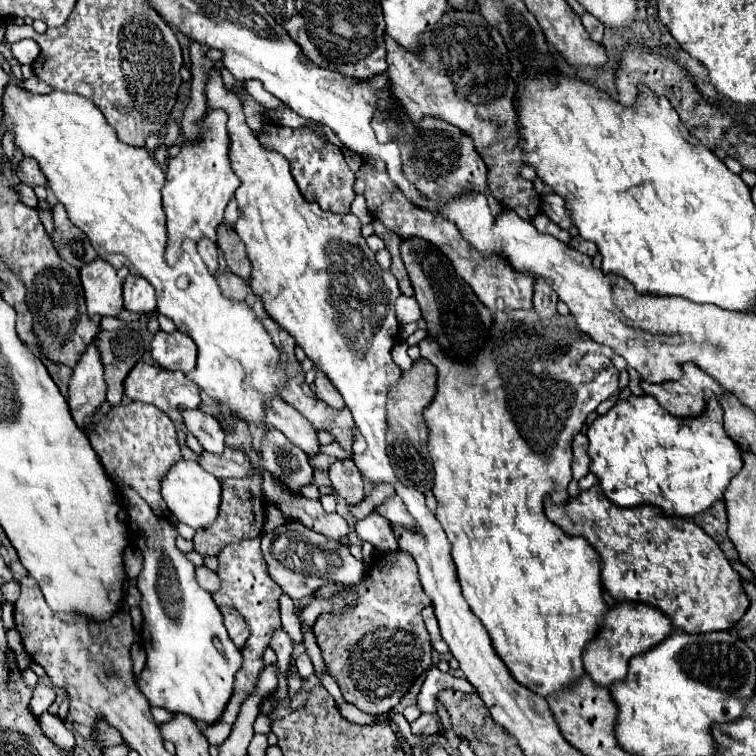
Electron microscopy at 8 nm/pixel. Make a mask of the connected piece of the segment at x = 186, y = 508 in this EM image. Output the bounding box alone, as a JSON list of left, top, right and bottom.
[162,460,222,530]

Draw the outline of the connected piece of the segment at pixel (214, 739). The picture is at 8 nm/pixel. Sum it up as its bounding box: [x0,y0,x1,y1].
[204,721,232,746]

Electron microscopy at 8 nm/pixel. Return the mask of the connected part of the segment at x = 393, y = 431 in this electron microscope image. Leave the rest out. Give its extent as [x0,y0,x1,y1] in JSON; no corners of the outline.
[388,360,438,494]

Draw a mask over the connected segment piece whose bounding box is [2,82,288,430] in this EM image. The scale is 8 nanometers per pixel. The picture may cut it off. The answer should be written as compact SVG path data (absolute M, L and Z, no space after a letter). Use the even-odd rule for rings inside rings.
M16 82L6 86L4 98L4 126L2 132L14 126L14 142L20 146L24 156L38 160L40 170L46 174L52 192L66 206L72 224L76 224L92 242L98 256L108 260L112 266L128 266L130 274L146 278L158 296L158 312L174 320L180 332L186 332L196 348L198 362L196 368L188 374L210 398L224 404L230 410L230 416L244 420L250 426L268 430L266 408L270 400L282 398L282 388L288 382L288 374L282 368L282 356L276 348L272 336L266 332L264 324L256 318L252 306L226 298L220 292L218 280L208 272L204 260L198 254L194 240L184 240L180 260L174 266L168 266L164 252L168 246L166 236L166 216L162 210L160 190L164 186L164 170L148 154L146 148L134 148L118 140L114 128L104 120L104 114L84 96L68 92L50 92L50 94L32 94L20 88Z

